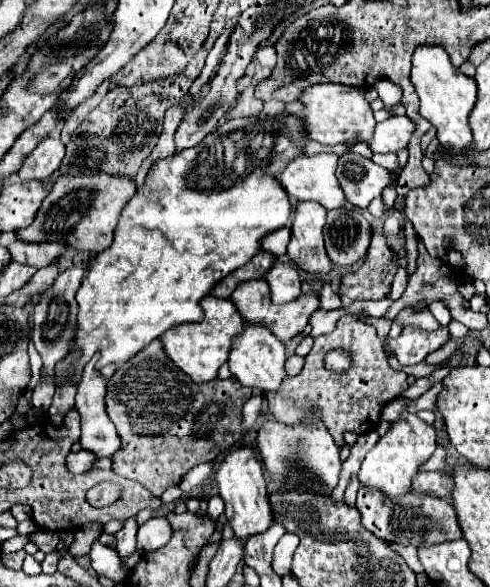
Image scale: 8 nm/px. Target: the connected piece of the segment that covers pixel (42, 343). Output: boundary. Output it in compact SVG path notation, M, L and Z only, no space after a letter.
M71 268L71 270L65 270L57 276L55 284L45 290L45 294L41 296L41 300L37 302L35 310L33 310L33 332L31 332L31 338L33 338L33 344L43 360L43 368L41 368L41 380L39 384L35 386L33 390L33 406L37 410L47 410L51 406L51 400L53 400L53 392L55 392L55 384L53 384L53 368L55 364L65 358L69 354L69 350L73 348L73 342L75 342L75 328L77 328L77 300L75 300L75 294L81 286L81 280L85 276L85 270L81 268Z

